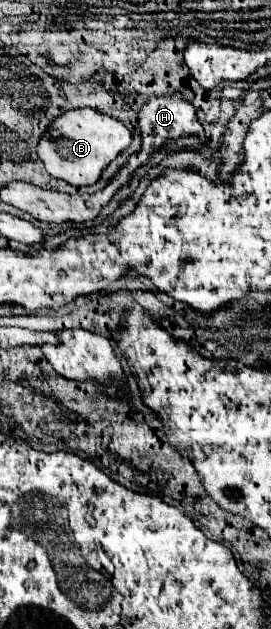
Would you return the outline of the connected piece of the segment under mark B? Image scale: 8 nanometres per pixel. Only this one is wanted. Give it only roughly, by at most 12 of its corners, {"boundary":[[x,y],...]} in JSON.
{"boundary":[[93,111],[63,113],[39,141],[49,175],[93,185],[133,133]]}

